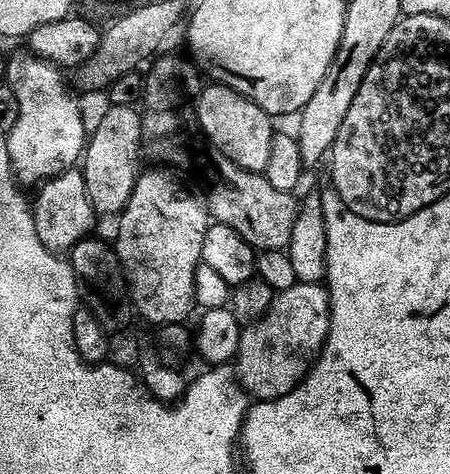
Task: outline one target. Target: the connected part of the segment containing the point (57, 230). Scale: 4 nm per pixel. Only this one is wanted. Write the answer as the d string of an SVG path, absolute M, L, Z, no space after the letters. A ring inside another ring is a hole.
M80 169L67 170L59 178L47 179L36 187L34 194L37 195L32 195L31 209L35 232L39 232L39 240L43 240L53 254L64 255L94 233L93 225L99 221L99 215L87 196L87 184Z

